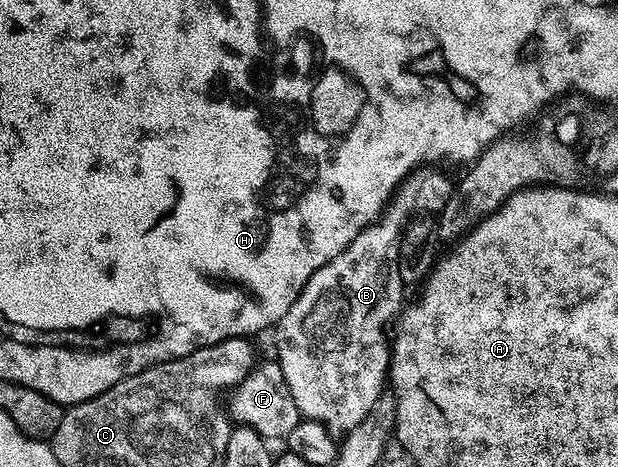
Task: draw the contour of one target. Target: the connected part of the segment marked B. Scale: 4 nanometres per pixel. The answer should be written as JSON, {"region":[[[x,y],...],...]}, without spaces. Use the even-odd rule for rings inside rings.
{"region":[[[418,167],[403,178],[378,217],[362,229],[336,259],[324,263],[324,267],[314,272],[292,307],[288,307],[278,324],[273,326],[274,345],[278,348],[276,360],[284,371],[284,383],[288,383],[288,391],[292,391],[299,414],[318,421],[329,433],[344,435],[352,431],[352,427],[372,411],[372,403],[376,403],[387,384],[391,342],[386,324],[390,320],[391,324],[404,308],[404,286],[398,270],[398,240],[407,220],[414,216],[419,206],[426,211],[440,211],[454,193],[455,182],[430,168],[434,167]]]}

